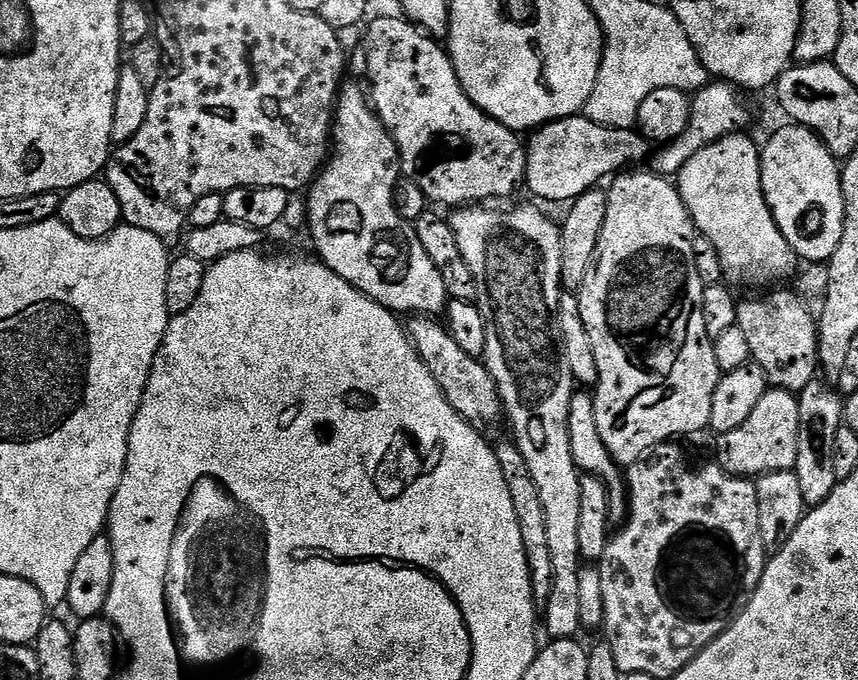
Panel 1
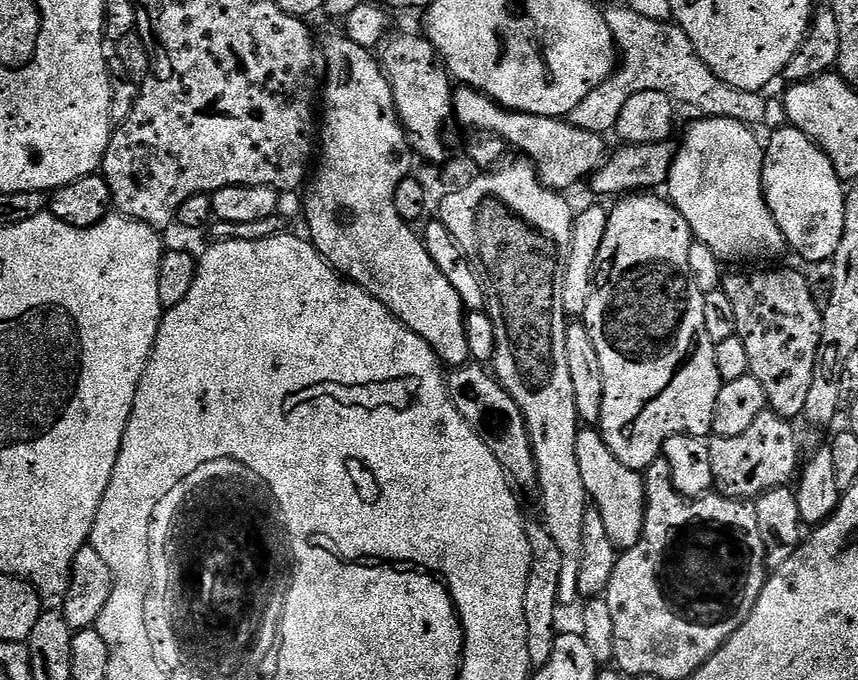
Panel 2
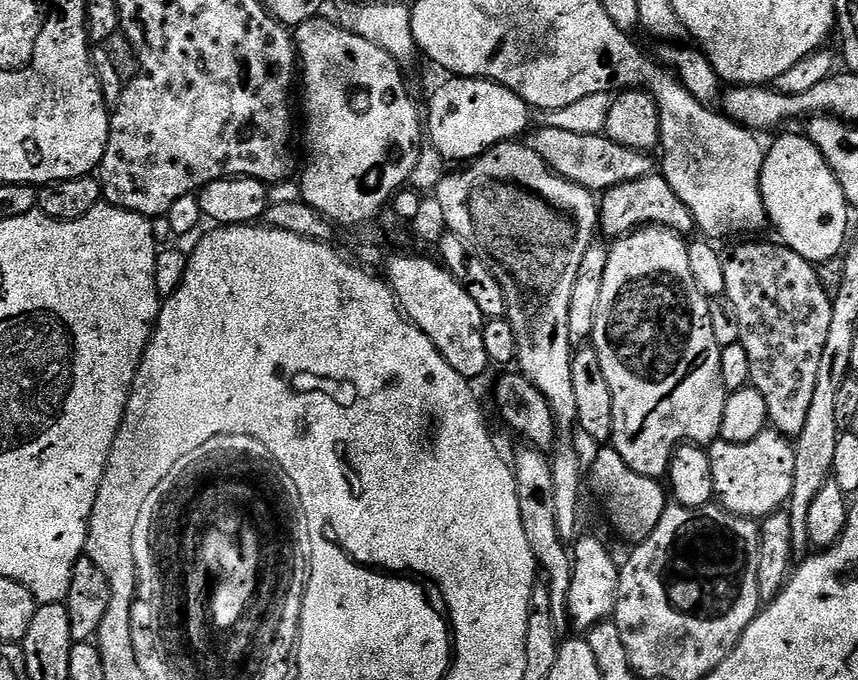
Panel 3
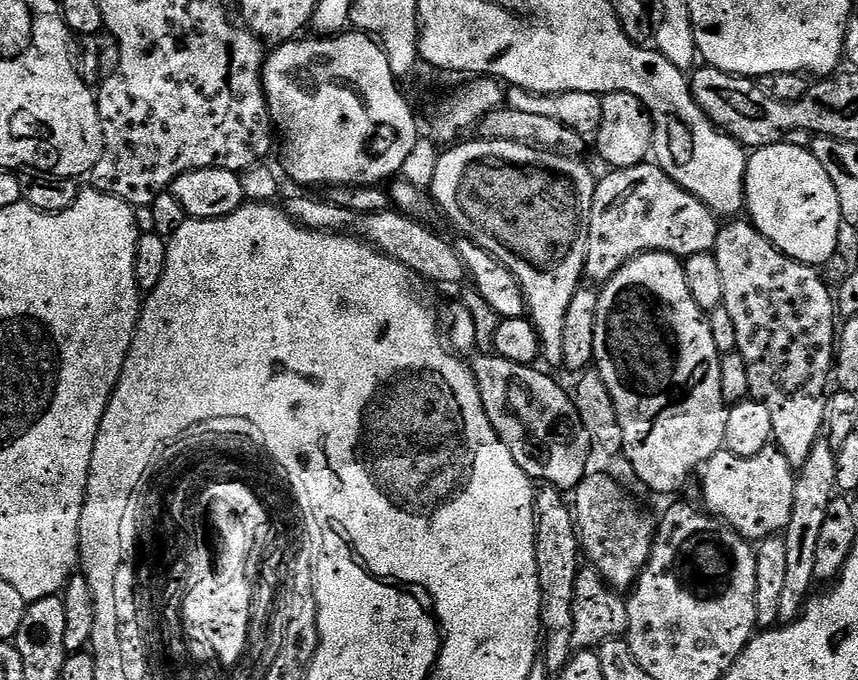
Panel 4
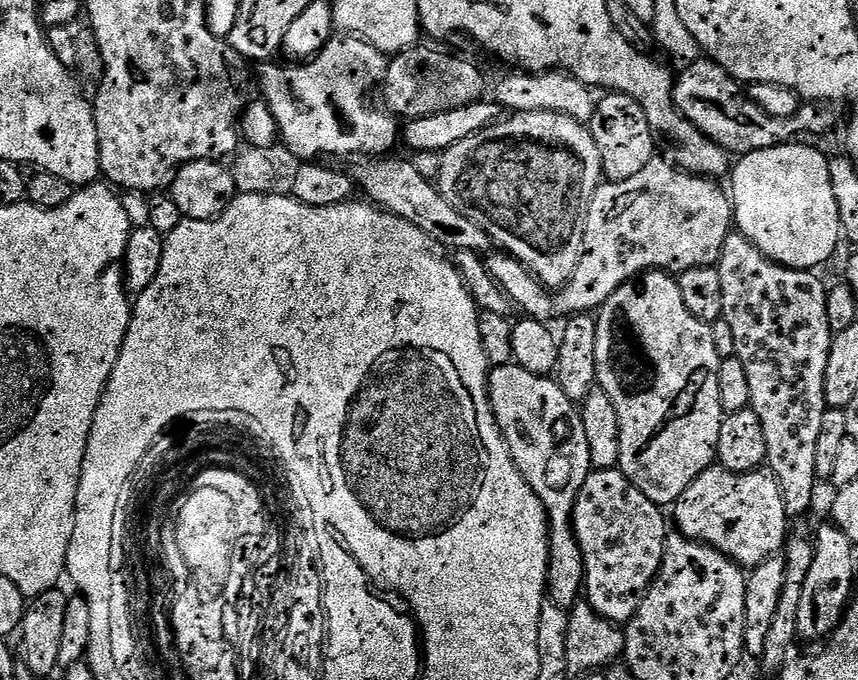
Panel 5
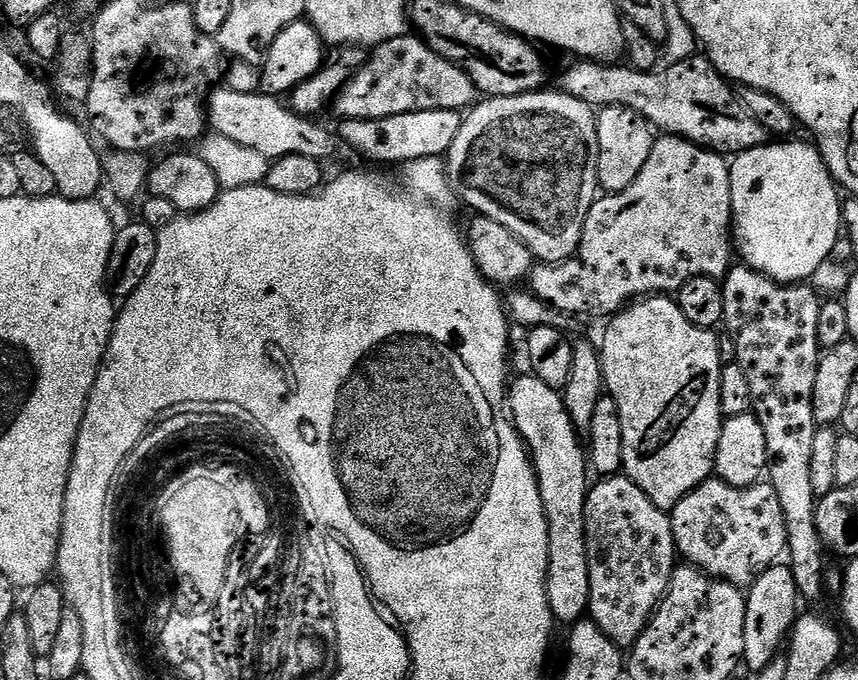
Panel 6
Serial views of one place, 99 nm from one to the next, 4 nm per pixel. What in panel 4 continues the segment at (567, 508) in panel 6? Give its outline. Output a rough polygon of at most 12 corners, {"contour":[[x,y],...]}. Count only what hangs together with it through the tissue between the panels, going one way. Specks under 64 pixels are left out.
{"contour":[[474,357],[494,430],[533,482],[589,471],[569,389],[539,367]]}

